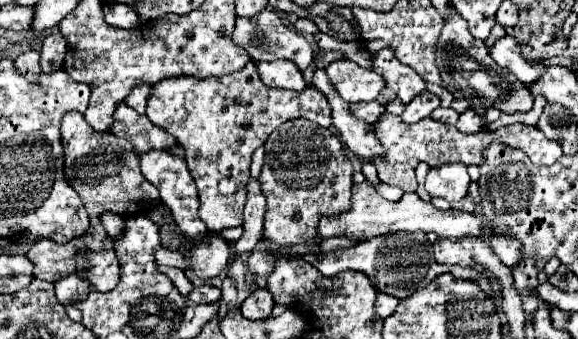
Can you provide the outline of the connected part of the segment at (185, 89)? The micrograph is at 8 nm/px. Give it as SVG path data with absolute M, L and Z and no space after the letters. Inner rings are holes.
M253 61L249 67L229 77L173 77L159 81L151 87L147 117L177 137L179 145L185 149L185 161L199 191L199 217L213 235L241 225L251 155L265 143L275 127L295 117L331 127L329 103L321 91L315 87L307 87L299 93L269 89L261 85Z

